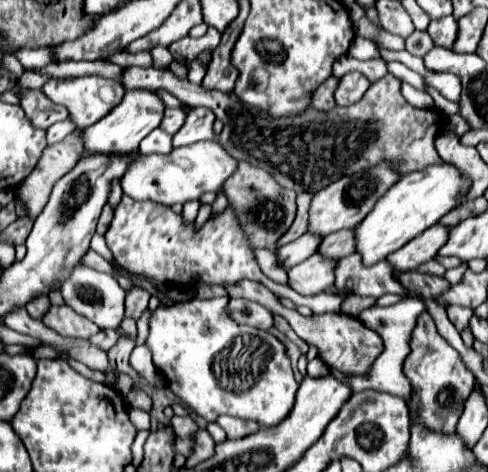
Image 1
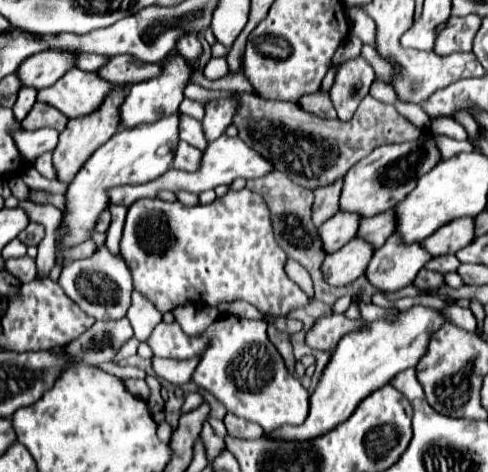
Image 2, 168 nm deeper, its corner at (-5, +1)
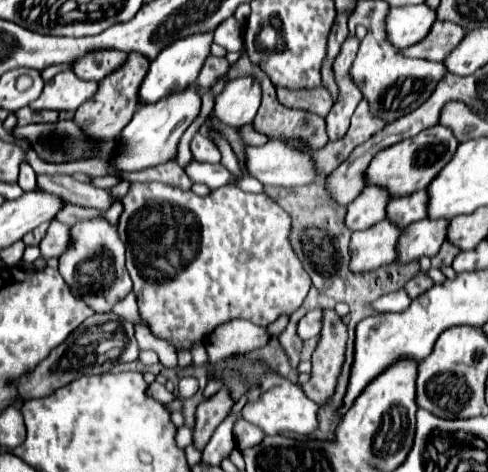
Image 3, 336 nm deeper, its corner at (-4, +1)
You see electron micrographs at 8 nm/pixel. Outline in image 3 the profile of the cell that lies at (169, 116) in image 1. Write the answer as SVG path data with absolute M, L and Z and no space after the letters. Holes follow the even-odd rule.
M200 133L194 135L194 139L190 143L190 151L192 151L194 159L198 159L198 161L220 163L220 151L218 151L218 147L210 139L202 137Z

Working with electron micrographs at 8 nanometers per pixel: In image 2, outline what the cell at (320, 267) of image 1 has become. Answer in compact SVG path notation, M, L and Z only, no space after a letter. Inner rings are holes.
M351 239L337 253L331 253L321 263L323 281L331 287L343 287L363 275L373 247L363 239Z

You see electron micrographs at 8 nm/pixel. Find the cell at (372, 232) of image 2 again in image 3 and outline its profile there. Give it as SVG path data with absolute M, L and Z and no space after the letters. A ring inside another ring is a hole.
M416 191L408 197L394 197L388 203L388 219L400 227L408 227L412 221L428 217L428 191Z

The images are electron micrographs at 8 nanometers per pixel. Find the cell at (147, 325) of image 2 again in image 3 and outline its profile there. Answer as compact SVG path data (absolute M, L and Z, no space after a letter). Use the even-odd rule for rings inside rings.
M128 293L118 305L114 305L112 311L114 311L116 315L132 321L132 323L142 323L142 319L140 319L140 315L138 315L138 305L136 305L134 293Z

